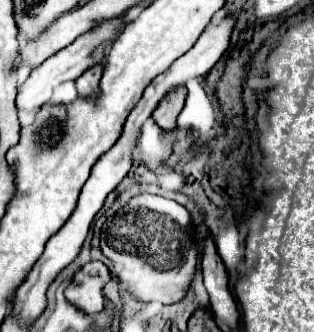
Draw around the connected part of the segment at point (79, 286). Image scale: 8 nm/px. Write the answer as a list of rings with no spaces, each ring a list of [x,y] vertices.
[[[91,261],[77,271],[65,289],[65,299],[83,313],[99,313],[103,309],[103,285],[109,281],[109,269],[101,261]]]

